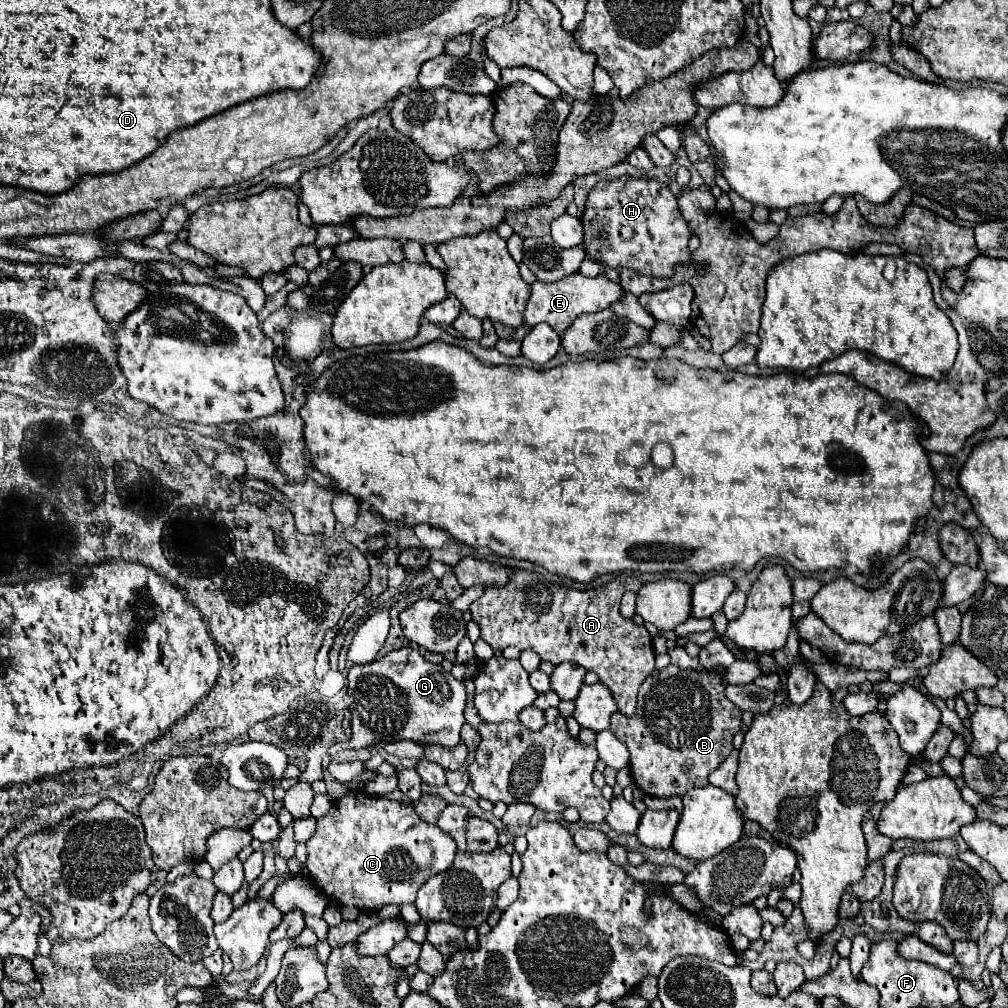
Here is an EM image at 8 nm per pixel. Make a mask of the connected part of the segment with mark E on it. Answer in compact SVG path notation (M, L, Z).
M572 273L556 283L542 283L534 281L530 285L530 299L524 309L524 321L528 327L534 327L538 323L548 323L554 327L558 335L562 335L572 321L582 313L596 313L606 309L610 303L618 301L624 295L622 287L618 283L612 283L606 275L598 277L584 277L580 273Z

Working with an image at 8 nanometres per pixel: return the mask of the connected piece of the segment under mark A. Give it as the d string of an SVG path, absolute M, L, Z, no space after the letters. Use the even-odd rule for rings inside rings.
M514 569L510 573L508 585L486 587L484 595L470 605L470 613L472 619L482 627L482 639L492 649L506 649L508 645L514 645L520 651L532 649L542 657L542 661L550 661L554 665L570 661L584 667L586 671L594 671L600 677L600 681L614 693L620 713L634 715L638 689L644 683L644 679L654 671L654 651L648 631L642 625L636 625L632 619L624 619L618 607L624 591L638 591L640 585L642 583L636 577L622 575L620 579L614 579L598 589L578 591L562 585L536 585L536 573Z

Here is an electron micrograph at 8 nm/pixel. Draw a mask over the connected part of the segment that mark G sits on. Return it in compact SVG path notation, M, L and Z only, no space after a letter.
M416 645L396 649L382 659L376 659L368 665L356 665L348 675L348 709L352 713L352 749L374 747L380 743L394 743L398 739L412 739L422 743L440 743L454 747L460 741L460 729L464 725L464 707L466 707L466 689L452 673L446 673L442 665L430 663L420 655Z

